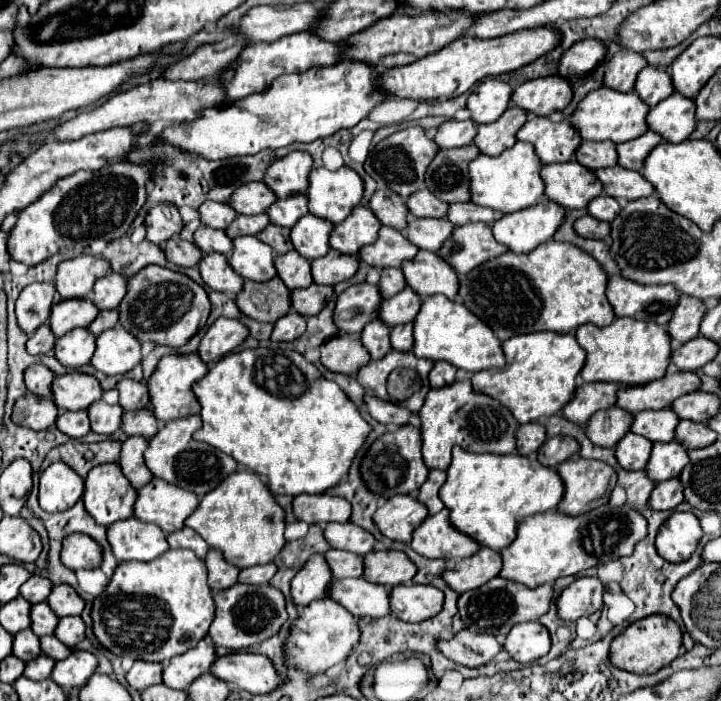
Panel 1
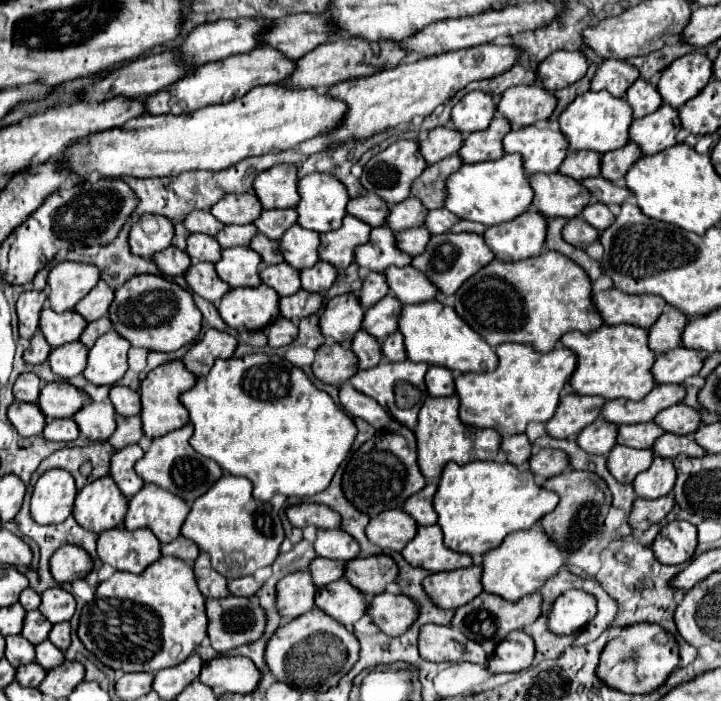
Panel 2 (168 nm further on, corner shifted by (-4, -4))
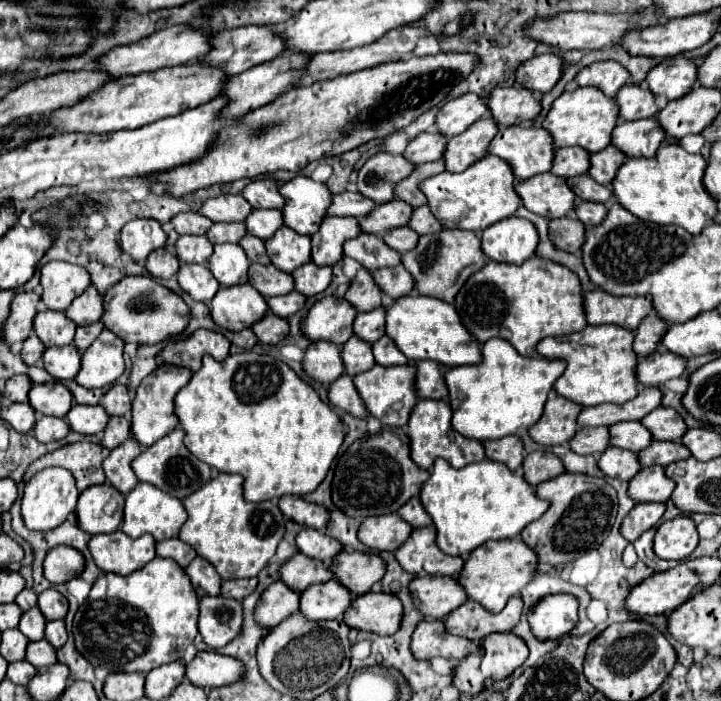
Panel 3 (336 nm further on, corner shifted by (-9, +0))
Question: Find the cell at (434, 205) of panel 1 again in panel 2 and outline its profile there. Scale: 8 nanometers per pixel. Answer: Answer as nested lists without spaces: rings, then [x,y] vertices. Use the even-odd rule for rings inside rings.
[[[406,198],[394,206],[390,206],[388,218],[386,218],[386,226],[392,232],[400,232],[406,228],[414,228],[414,226],[422,226],[422,216],[426,216],[426,208],[422,208],[422,204],[418,204],[418,200],[414,198]]]

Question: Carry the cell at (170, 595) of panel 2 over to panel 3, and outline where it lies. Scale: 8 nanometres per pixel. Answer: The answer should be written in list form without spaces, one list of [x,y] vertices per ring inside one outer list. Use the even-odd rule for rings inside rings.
[[[155,556],[145,568],[129,574],[101,574],[93,584],[89,598],[85,604],[79,606],[73,622],[75,646],[77,650],[93,664],[107,668],[111,672],[141,672],[147,674],[149,670],[181,660],[185,648],[195,640],[199,634],[199,598],[195,588],[191,588],[191,580],[187,580],[185,570],[175,564],[175,560],[163,560]]]

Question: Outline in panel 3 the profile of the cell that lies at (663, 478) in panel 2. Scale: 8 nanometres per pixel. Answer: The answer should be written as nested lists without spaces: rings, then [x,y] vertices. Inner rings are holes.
[[[641,468],[639,476],[629,482],[629,496],[635,502],[667,502],[675,482],[665,474],[665,468]]]

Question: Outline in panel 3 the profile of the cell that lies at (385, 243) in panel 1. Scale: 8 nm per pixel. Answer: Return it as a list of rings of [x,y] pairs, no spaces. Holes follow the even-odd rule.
[[[367,232],[359,234],[353,240],[347,240],[343,250],[345,250],[345,256],[355,258],[369,272],[375,272],[375,268],[401,264],[399,252],[395,252],[393,248],[387,248],[387,244],[383,244],[381,236],[367,234]]]

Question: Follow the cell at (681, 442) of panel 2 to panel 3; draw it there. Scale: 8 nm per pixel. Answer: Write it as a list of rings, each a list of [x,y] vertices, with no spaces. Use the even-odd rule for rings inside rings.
[[[655,440],[647,448],[643,448],[643,452],[639,452],[637,456],[641,460],[641,466],[653,466],[653,464],[667,466],[667,464],[671,464],[675,460],[689,458],[691,452],[687,452],[687,448],[683,448],[683,442]]]

